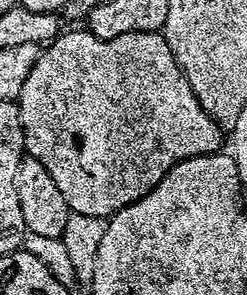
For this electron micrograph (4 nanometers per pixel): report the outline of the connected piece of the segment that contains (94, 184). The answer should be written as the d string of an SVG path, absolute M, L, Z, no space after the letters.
M86 30L66 32L56 36L40 51L35 65L29 70L25 80L21 82L17 103L19 121L23 127L23 147L26 155L37 158L37 162L41 162L41 166L45 166L45 170L49 170L49 178L53 178L57 190L61 190L61 195L65 197L67 207L72 212L86 216L110 218L125 206L137 202L145 194L149 194L149 190L153 190L153 186L157 186L157 182L161 182L161 178L172 168L176 160L204 156L210 152L220 151L224 147L224 129L220 128L219 123L197 102L189 82L184 79L183 71L177 66L177 62L160 33L134 32L133 34L121 34L121 38L102 40Z

